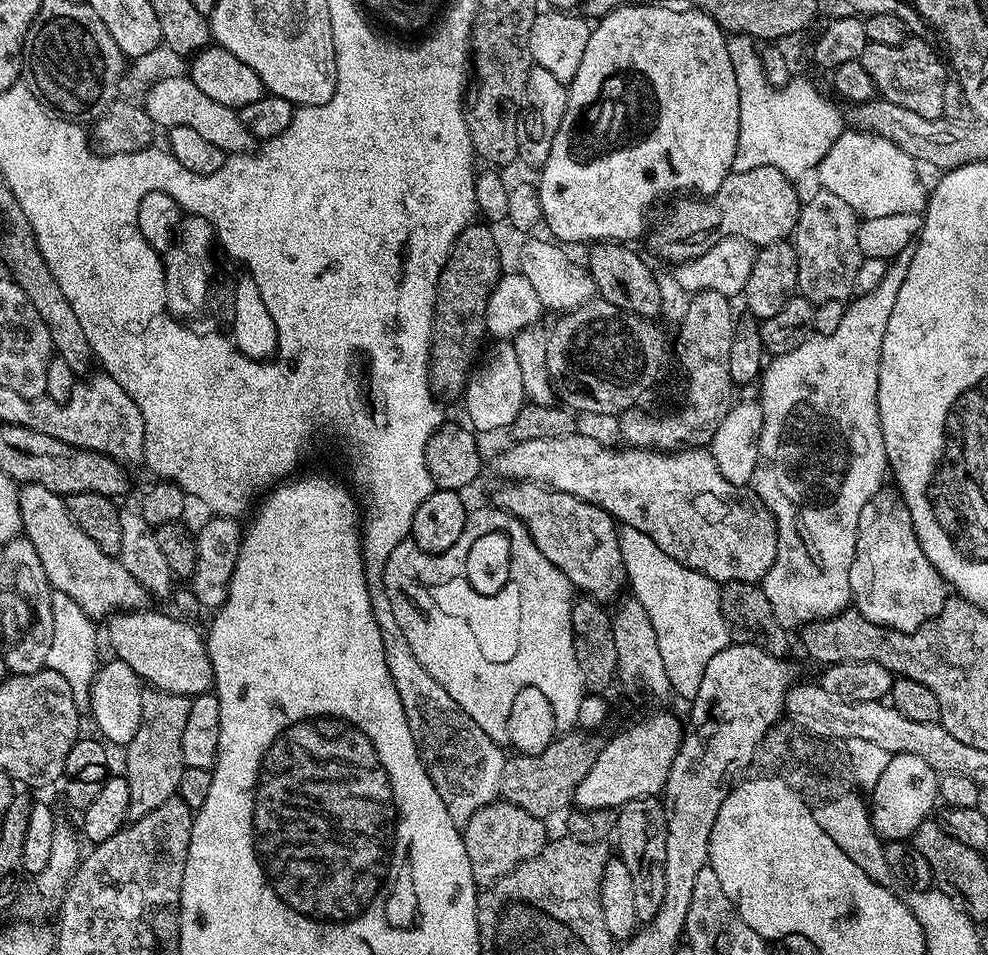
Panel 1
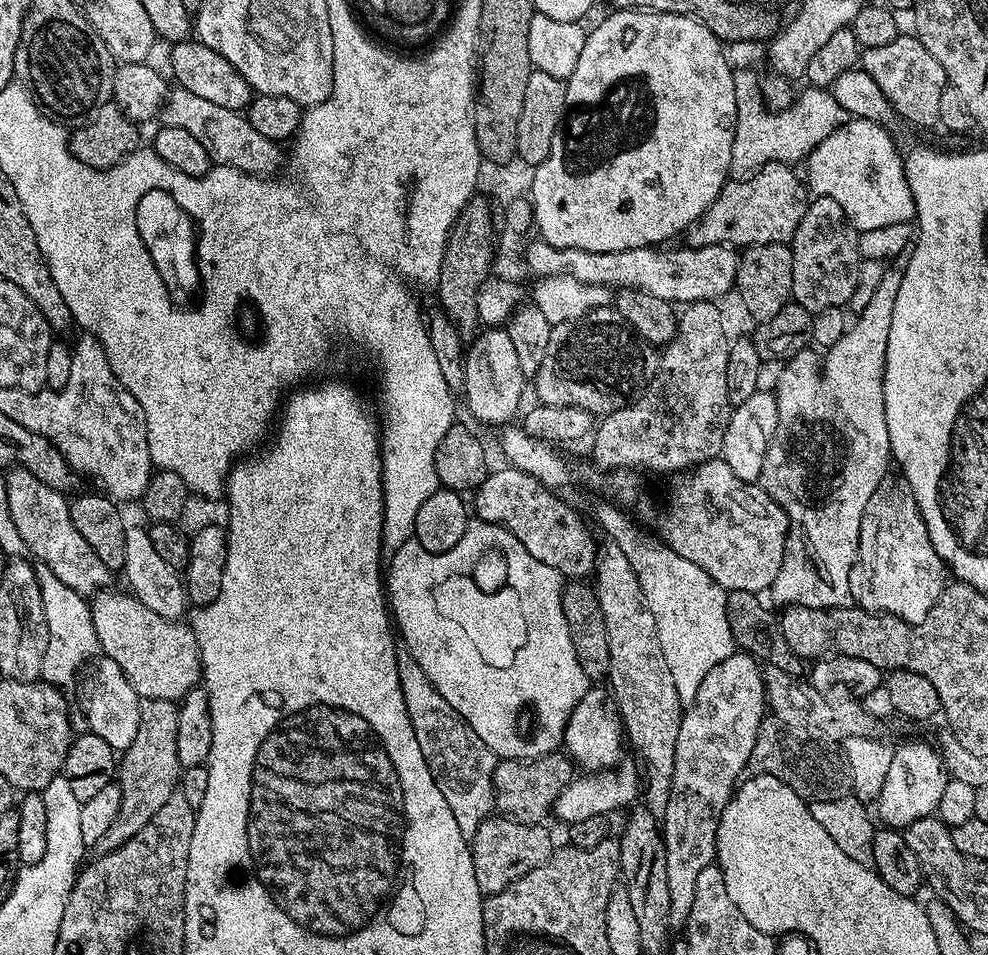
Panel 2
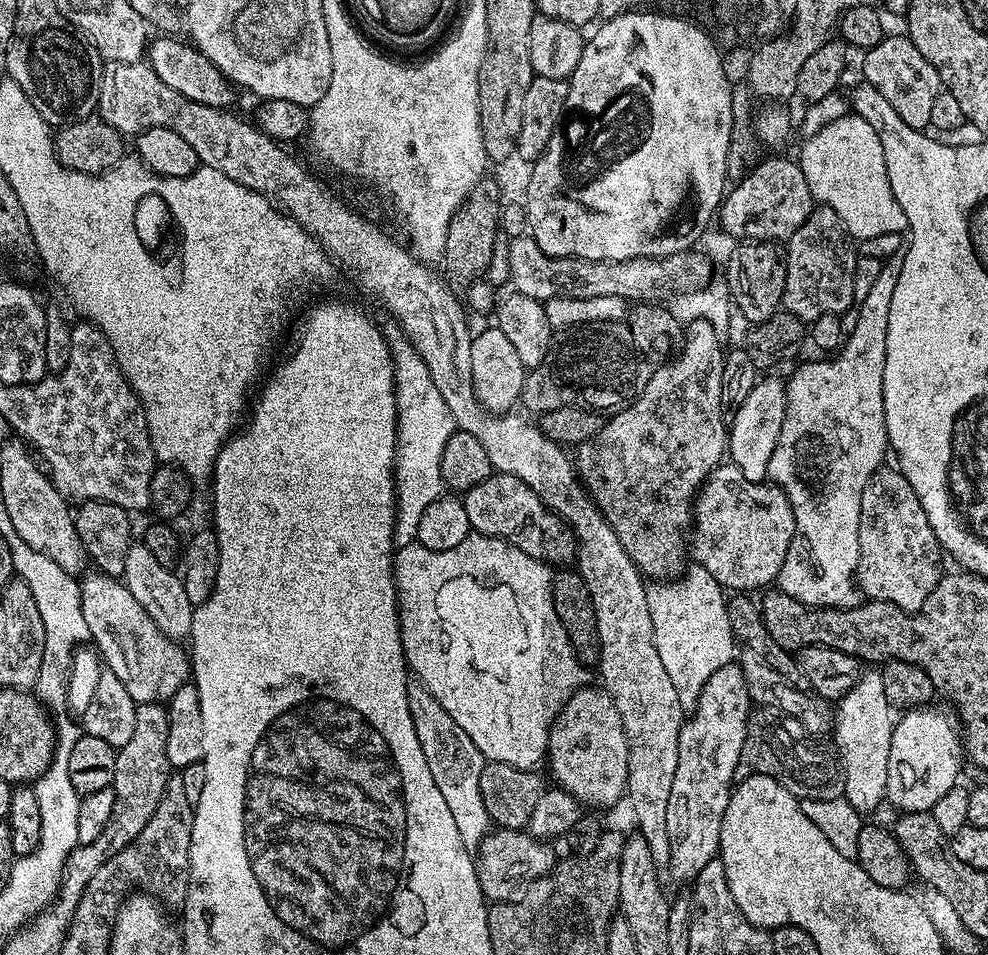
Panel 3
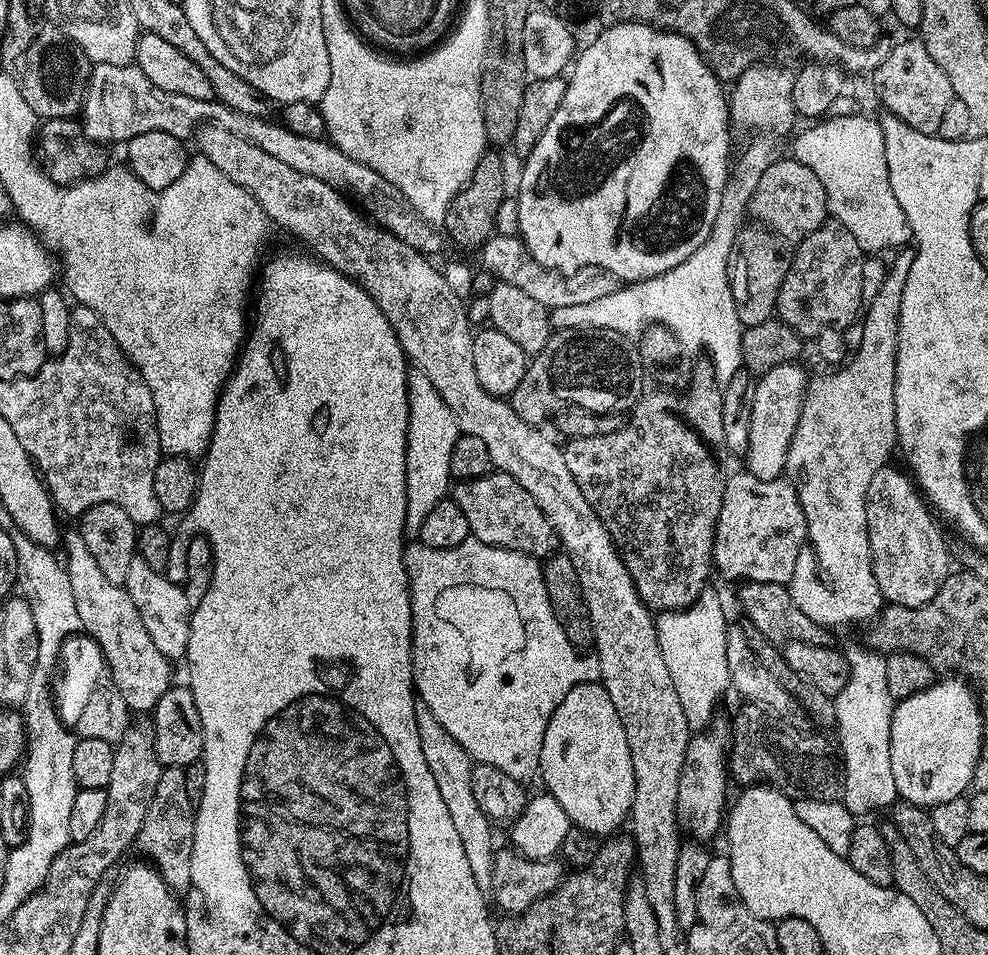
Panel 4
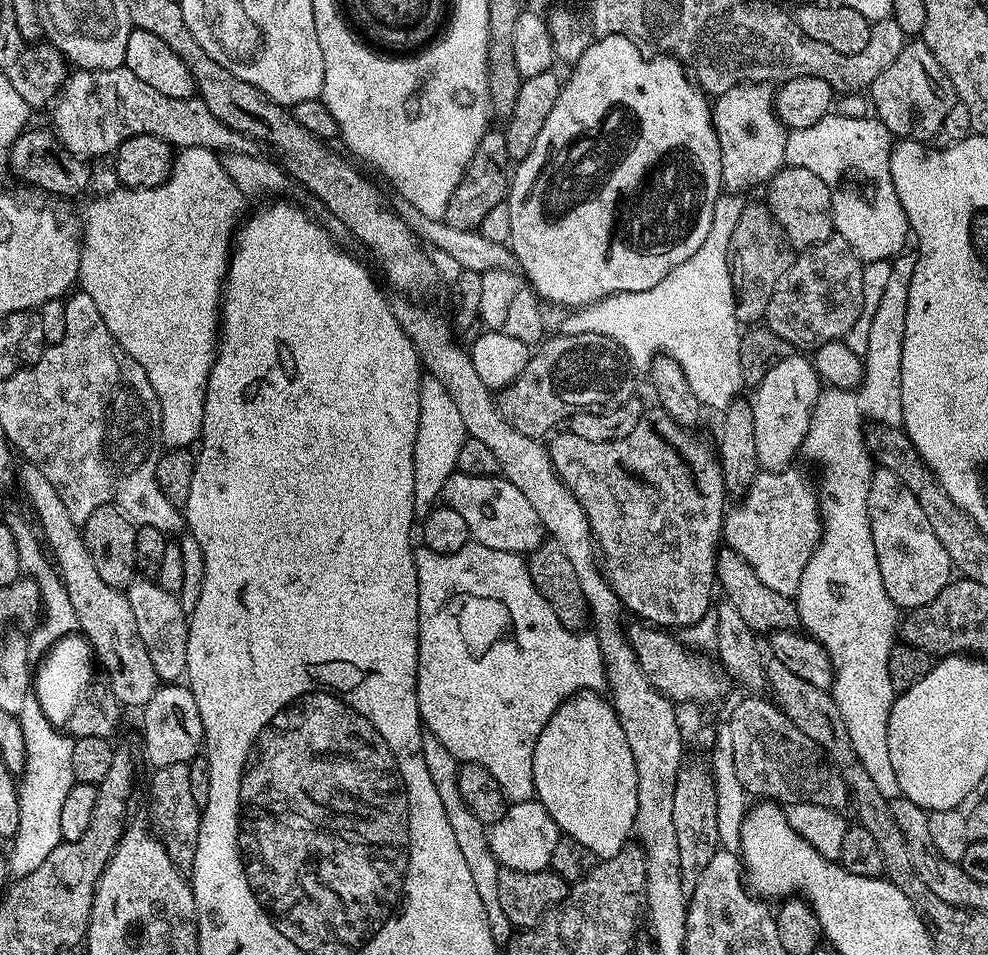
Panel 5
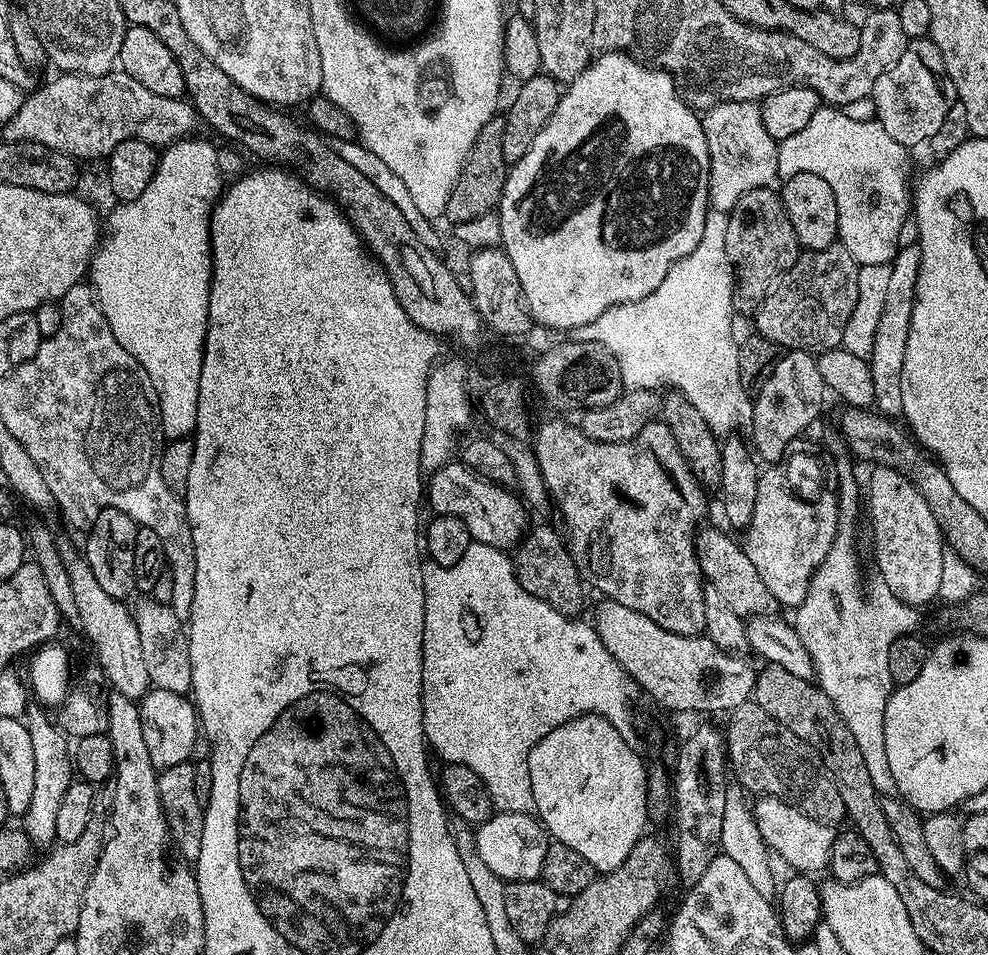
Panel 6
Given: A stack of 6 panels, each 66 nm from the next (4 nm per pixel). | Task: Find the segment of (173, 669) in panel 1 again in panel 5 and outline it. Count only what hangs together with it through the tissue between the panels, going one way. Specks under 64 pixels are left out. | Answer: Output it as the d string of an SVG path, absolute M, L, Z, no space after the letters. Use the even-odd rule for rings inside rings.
M24 462L21 465L18 468L18 484L20 480L25 498L32 503L32 508L40 519L39 531L46 541L47 551L54 561L60 580L66 586L66 594L70 594L74 614L78 614L80 632L92 645L99 667L104 667L104 672L108 675L106 684L112 688L121 705L128 707L129 704L136 710L143 709L144 704L150 702L150 698L156 693L158 681L150 662L150 654L146 654L146 646L138 634L138 622L134 622L134 610L130 610L128 597L121 589L102 582L98 570L94 570L94 558L90 558L81 525L70 518L66 506L62 506L62 498L58 498L58 490L50 486L46 474L42 474L42 470L38 470L38 466L33 464Z

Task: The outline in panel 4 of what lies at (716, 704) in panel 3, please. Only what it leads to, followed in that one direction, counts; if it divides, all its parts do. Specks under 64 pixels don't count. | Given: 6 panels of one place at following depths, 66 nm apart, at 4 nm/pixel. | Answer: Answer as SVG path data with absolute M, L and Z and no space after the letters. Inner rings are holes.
M713 719L704 731L695 733L689 739L682 774L678 778L676 819L681 829L692 835L689 837L700 842L708 842L719 828L721 831L726 820L726 805L730 800L730 724L727 719L720 719Z

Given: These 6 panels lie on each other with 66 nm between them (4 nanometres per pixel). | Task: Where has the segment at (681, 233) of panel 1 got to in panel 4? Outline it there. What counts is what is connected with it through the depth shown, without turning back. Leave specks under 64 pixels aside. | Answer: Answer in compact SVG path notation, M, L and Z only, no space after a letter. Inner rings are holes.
M781 158L762 174L756 192L748 200L746 212L751 219L752 216L756 219L753 221L757 225L775 232L785 242L804 240L830 216L828 195L822 182L818 182L818 174L794 158Z

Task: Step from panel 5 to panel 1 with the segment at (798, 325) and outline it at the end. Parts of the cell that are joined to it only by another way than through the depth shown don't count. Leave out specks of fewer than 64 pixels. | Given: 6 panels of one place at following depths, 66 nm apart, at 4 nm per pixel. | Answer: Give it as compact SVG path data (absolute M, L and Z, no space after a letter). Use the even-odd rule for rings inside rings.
M816 190L812 197L805 199L800 205L800 217L796 223L794 243L798 254L798 282L799 295L805 296L814 305L835 300L847 301L856 292L858 266L862 255L858 244L858 217L842 198L823 190Z

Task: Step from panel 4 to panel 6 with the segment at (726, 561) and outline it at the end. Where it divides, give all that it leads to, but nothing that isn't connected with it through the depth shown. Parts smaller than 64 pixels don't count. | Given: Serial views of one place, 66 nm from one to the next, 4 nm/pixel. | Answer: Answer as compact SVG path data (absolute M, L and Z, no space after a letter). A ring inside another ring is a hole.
M772 466L769 472L761 471L758 482L758 498L754 498L754 514L750 518L746 531L743 533L742 547L748 553L750 562L758 569L758 578L766 582L766 590L774 594L777 605L784 604L789 610L800 607L800 603L806 598L810 590L812 576L822 566L826 554L830 554L830 546L836 540L836 533L840 530L840 506L832 507L831 500L819 500L818 506L802 499L786 486L784 469L780 466Z

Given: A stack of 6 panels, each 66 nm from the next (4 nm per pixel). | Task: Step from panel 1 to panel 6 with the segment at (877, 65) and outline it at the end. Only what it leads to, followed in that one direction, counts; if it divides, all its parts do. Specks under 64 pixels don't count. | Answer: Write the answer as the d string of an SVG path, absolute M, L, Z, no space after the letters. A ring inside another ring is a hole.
M931 38L909 40L902 58L874 82L871 97L882 130L909 150L915 150L919 144L927 145L932 136L938 134L938 126L946 122L950 106L957 103L954 82L950 74L946 74L942 54Z

